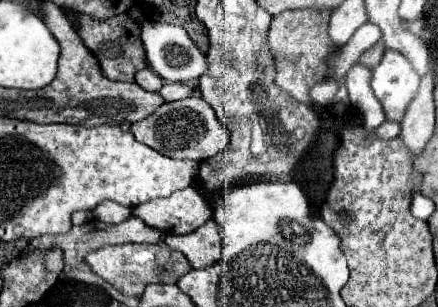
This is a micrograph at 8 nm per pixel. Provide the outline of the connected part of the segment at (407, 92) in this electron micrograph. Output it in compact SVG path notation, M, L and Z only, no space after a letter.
M392 61L380 63L374 69L370 69L370 85L376 99L382 103L386 119L402 123L406 109L420 87L420 75L414 71L412 63L408 63L406 73L398 73L400 67L390 65Z

